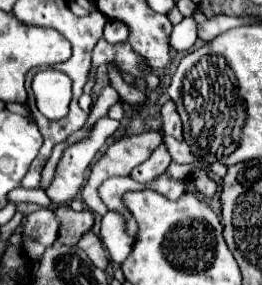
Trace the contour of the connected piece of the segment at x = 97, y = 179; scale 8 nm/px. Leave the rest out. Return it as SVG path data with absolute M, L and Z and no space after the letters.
M137 134L129 138L121 138L113 146L107 148L107 152L101 156L101 160L91 168L89 180L81 190L83 202L91 212L105 216L107 206L101 202L97 188L103 180L111 176L129 176L135 166L145 162L153 150L161 144L161 134Z

